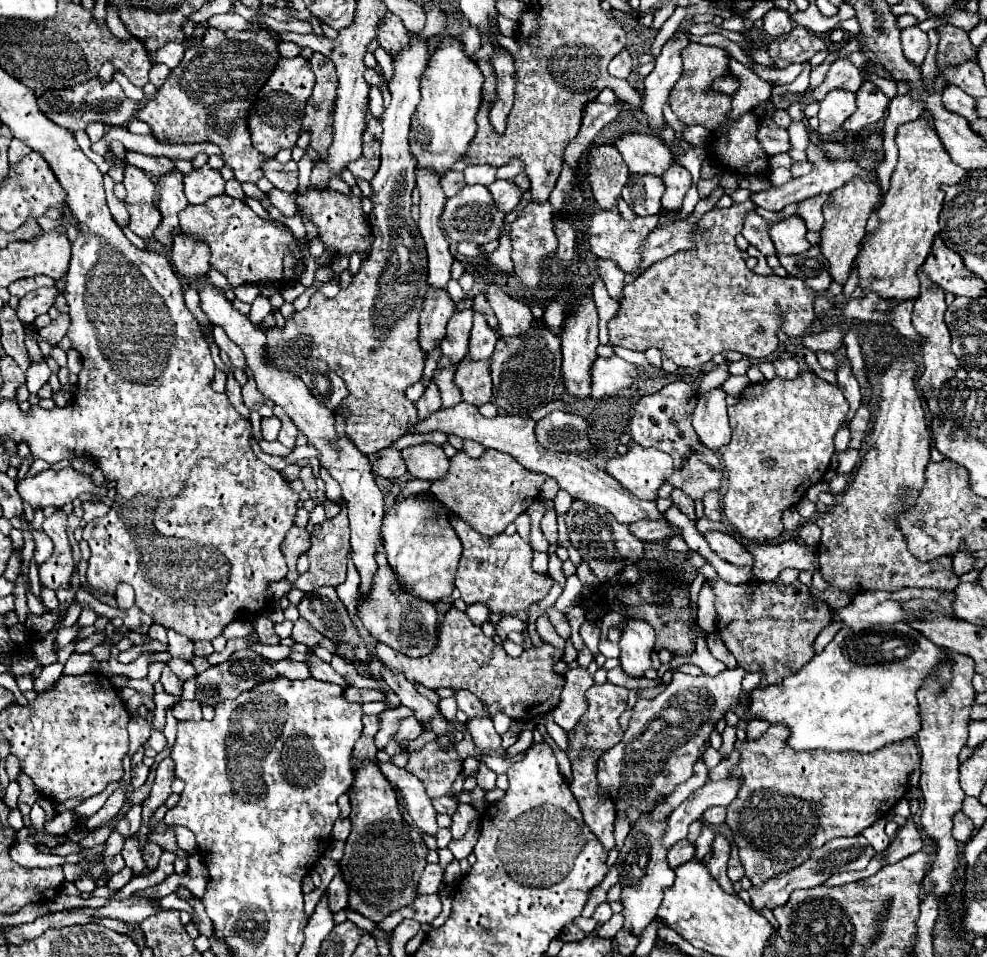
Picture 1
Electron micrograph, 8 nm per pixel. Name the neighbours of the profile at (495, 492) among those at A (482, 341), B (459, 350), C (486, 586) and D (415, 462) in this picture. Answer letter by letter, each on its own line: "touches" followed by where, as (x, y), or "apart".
A: apart
B: apart
C: touches (472, 526)
D: touches (445, 474)

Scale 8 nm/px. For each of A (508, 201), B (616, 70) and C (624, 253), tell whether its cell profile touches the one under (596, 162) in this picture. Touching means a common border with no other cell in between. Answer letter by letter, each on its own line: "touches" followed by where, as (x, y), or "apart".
A: apart
B: apart
C: touches (606, 208)

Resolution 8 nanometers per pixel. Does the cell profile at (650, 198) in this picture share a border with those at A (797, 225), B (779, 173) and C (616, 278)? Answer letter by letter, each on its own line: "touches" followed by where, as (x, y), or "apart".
A: apart
B: apart
C: apart

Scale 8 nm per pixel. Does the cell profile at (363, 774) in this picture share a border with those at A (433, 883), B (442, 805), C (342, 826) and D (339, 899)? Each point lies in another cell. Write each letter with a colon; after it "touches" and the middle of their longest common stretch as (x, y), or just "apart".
A: touches (420, 877)
B: apart
C: touches (350, 829)
D: touches (347, 887)

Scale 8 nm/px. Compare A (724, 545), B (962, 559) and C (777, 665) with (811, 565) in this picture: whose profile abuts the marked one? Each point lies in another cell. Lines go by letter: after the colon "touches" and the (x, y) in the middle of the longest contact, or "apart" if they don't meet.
A: touches (750, 552)
B: apart
C: touches (763, 580)

